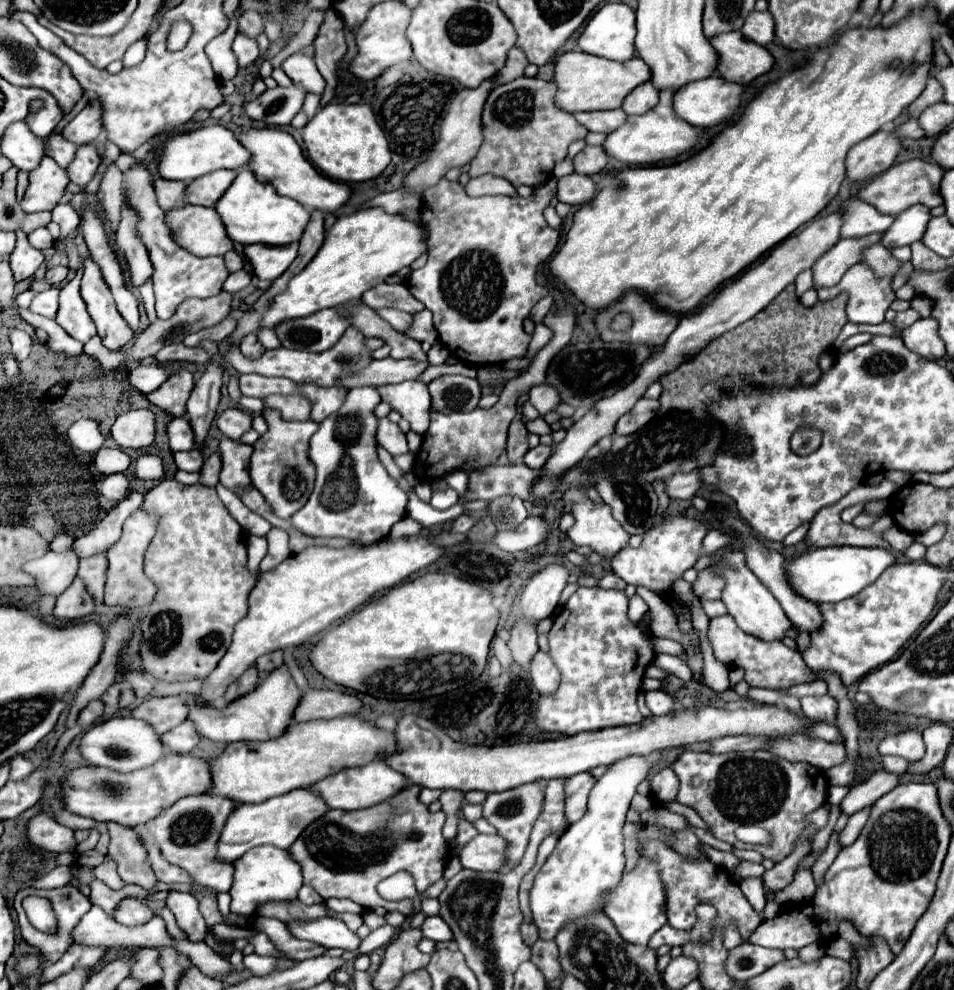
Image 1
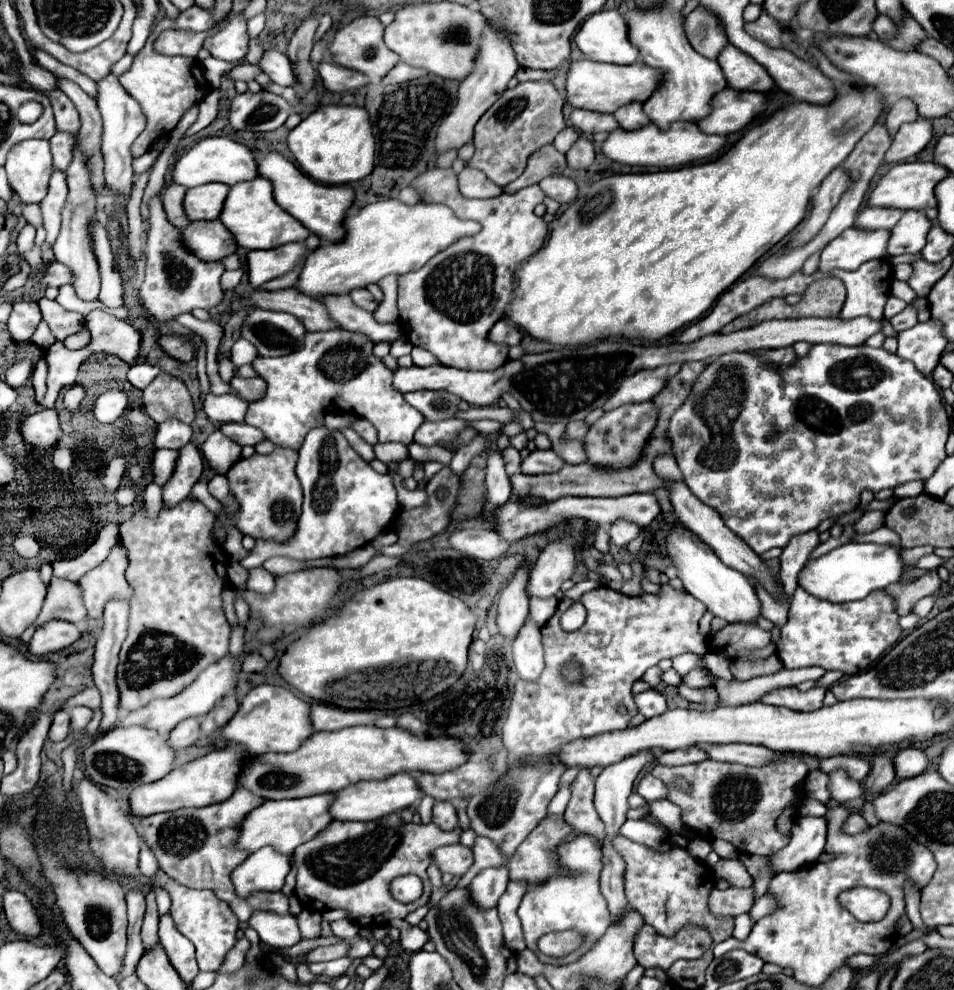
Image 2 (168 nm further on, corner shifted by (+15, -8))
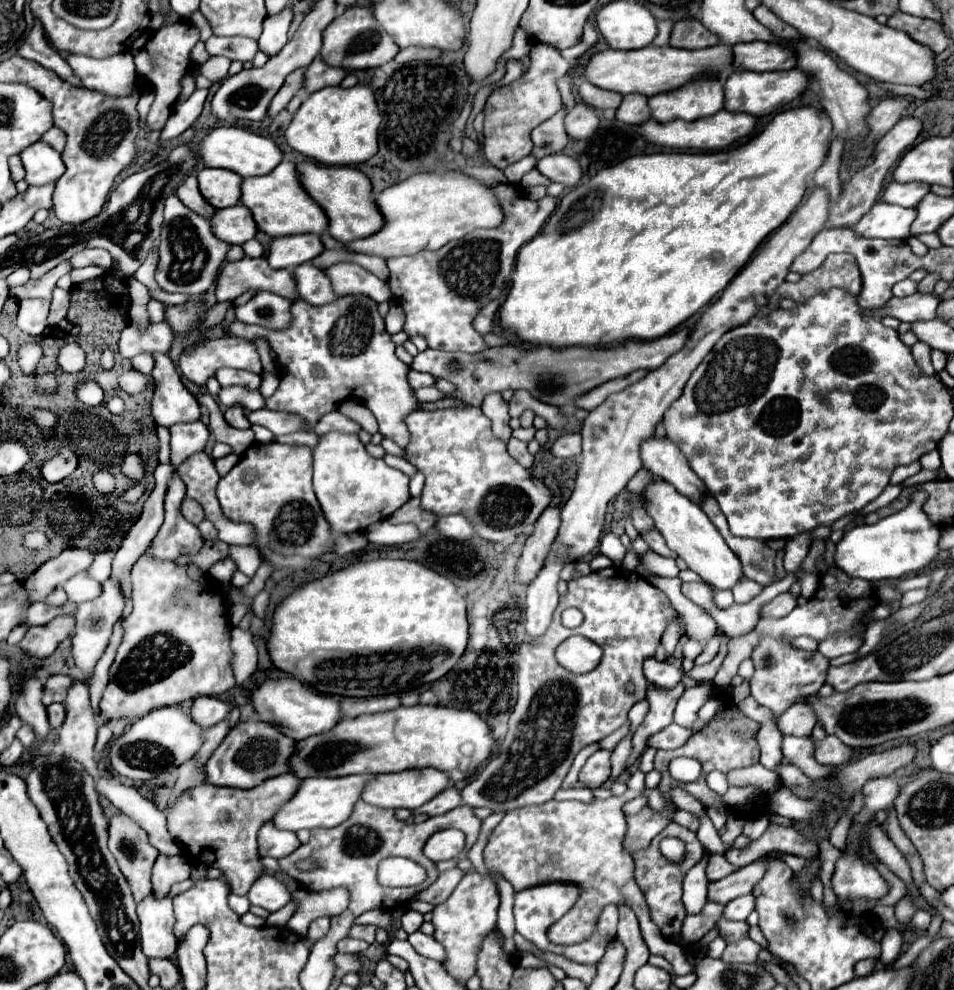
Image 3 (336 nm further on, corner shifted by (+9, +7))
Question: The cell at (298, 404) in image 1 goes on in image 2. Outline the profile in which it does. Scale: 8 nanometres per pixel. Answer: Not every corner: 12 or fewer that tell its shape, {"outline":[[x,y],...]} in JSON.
{"outline":[[308,332],[258,356],[268,394],[246,424],[298,450],[340,408],[380,442],[412,444],[424,416],[392,388],[374,342]]}

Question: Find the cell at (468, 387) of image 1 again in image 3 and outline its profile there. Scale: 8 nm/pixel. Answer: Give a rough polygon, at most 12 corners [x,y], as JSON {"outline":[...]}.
{"outline":[[408,371],[408,383],[412,389],[432,387],[434,379],[430,373]]}

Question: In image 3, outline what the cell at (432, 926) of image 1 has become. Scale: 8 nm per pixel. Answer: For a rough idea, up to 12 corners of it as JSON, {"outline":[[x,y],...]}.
{"outline":[[404,911],[400,925],[406,933],[420,929],[422,913]]}

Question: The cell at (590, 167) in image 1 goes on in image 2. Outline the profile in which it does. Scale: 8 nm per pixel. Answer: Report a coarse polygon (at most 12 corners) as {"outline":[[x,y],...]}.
{"outline":[[580,136],[566,152],[572,170],[586,170],[594,162],[592,140]]}

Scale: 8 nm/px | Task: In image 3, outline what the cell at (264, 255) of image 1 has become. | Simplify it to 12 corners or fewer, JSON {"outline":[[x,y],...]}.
{"outline":[[318,235],[278,237],[270,245],[272,269],[312,261],[324,251]]}

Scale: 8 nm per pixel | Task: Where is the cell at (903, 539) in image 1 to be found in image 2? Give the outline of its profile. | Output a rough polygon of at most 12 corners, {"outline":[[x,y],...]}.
{"outline":[[930,546],[902,549],[902,560],[907,568],[914,568],[920,556],[932,552]]}

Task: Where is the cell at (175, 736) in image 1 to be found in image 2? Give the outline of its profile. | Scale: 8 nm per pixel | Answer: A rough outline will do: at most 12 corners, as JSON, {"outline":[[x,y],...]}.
{"outline":[[196,718],[180,722],[168,736],[174,750],[192,746],[200,736]]}

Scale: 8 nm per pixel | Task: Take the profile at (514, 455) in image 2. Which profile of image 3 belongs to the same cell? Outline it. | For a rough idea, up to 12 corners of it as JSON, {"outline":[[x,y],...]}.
{"outline":[[514,437],[508,441],[508,453],[530,469],[534,455],[526,449],[524,441]]}

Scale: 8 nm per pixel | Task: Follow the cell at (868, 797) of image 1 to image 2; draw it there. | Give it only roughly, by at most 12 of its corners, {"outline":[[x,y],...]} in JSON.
{"outline":[[826,816],[796,818],[770,856],[774,874],[810,866],[826,844]]}

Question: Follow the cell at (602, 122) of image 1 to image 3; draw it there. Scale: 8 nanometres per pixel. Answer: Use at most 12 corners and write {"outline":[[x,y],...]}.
{"outline":[[582,81],[580,97],[594,109],[616,109],[622,95]]}

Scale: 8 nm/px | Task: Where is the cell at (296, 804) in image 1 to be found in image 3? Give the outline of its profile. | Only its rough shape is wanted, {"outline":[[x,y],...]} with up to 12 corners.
{"outline":[[374,775],[310,777],[278,829],[336,827]]}

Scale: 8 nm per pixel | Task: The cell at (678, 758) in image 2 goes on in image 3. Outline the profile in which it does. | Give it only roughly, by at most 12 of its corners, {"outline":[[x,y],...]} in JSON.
{"outline":[[676,723],[654,733],[648,745],[676,749],[684,745],[692,729]]}

